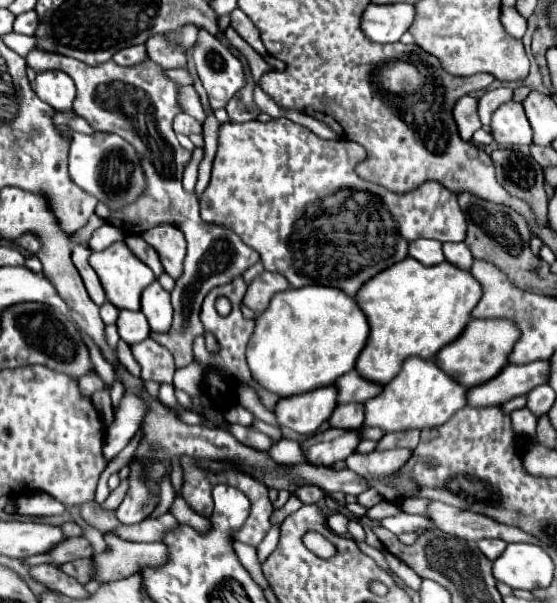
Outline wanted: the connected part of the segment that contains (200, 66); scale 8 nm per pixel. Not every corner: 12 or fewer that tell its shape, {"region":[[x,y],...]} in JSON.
{"region":[[208,31],[194,63],[212,109],[246,87],[242,61]]}

